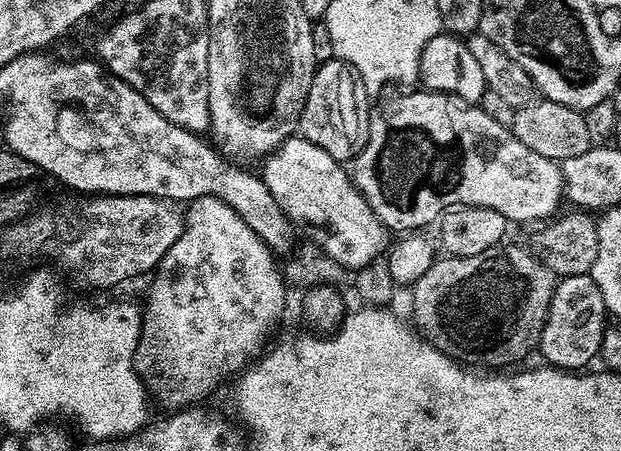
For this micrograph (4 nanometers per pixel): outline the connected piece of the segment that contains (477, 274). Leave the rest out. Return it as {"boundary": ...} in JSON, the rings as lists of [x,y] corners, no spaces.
{"boundary":[[[499,246],[491,247],[486,253],[477,253],[475,257],[449,255],[437,258],[430,269],[426,269],[426,273],[411,284],[415,326],[429,343],[457,361],[468,365],[485,363],[488,369],[508,369],[523,364],[520,362],[540,346],[558,277],[531,250],[508,251],[505,255],[504,250],[503,246]]]}

